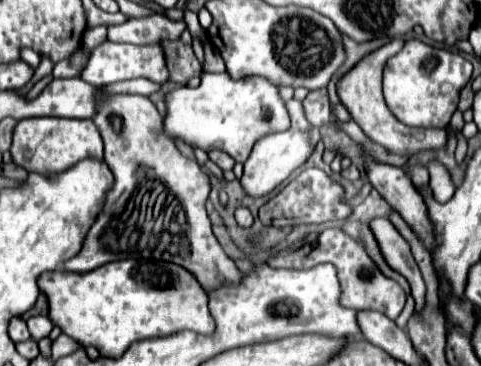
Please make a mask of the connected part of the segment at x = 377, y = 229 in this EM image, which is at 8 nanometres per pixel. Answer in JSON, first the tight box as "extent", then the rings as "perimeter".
{"extent":[370,218,426,314],"perimeter":[[[374,218],[370,222],[372,232],[382,248],[382,254],[386,258],[386,262],[398,270],[412,288],[412,296],[416,300],[416,312],[420,314],[422,308],[426,306],[426,284],[422,278],[422,272],[412,256],[412,248],[408,248],[408,242],[400,236],[400,232],[396,228],[392,228],[392,222],[386,218]]]}

